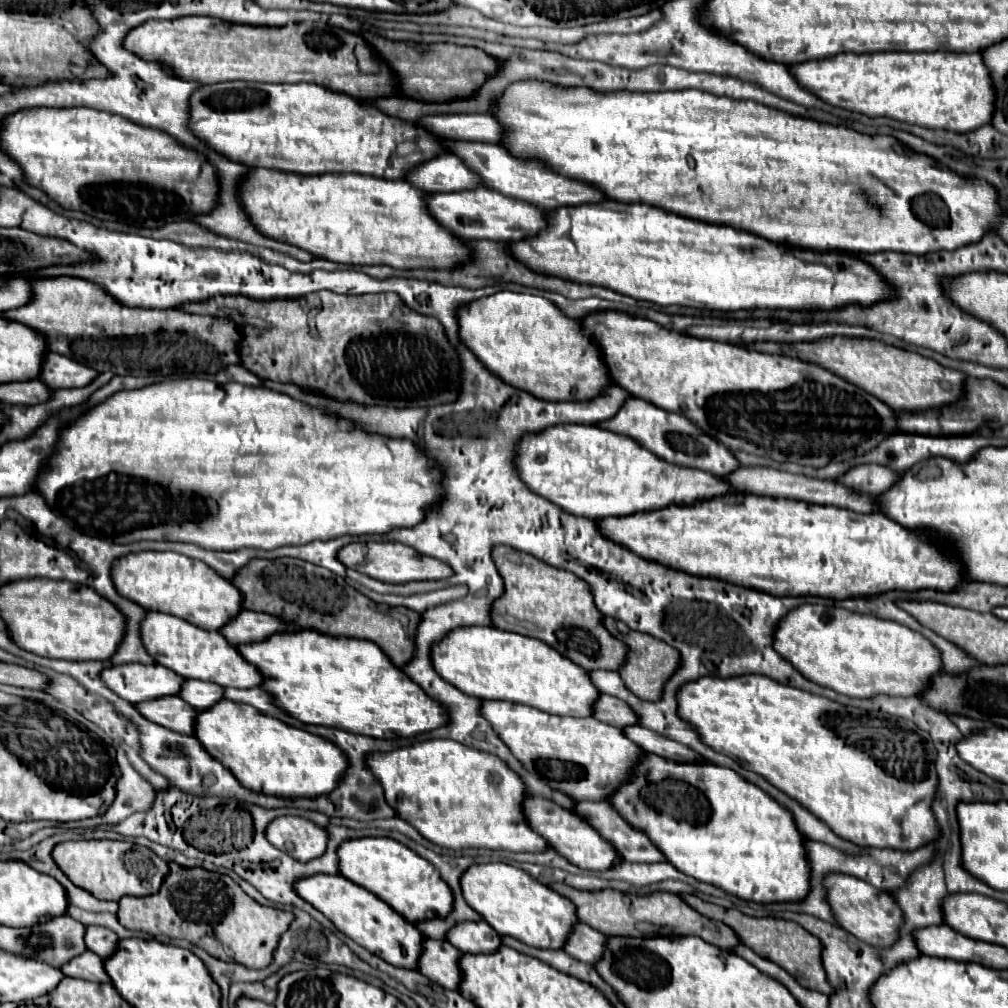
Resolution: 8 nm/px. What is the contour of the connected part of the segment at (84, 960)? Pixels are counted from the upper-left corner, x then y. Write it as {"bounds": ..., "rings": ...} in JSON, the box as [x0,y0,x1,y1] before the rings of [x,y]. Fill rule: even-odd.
{"bounds":[61,950,111,982],"rings":[[[91,950],[79,954],[77,958],[61,966],[61,970],[65,976],[71,976],[71,978],[81,978],[81,980],[91,980],[91,982],[111,982],[111,978],[105,972],[103,958],[93,954]]]}

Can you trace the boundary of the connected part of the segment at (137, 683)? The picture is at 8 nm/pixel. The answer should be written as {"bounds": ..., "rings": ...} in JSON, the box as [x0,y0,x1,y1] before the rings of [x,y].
{"bounds":[101,664,185,704],"rings":[[[159,664],[113,666],[103,670],[101,678],[113,692],[133,704],[163,696],[177,696],[181,690],[181,682],[185,682],[185,678],[173,674],[173,670],[165,670]]]}

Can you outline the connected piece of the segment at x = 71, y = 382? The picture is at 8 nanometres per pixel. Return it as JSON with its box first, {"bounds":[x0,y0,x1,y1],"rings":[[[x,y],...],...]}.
{"bounds":[41,354,99,388],"rings":[[[47,354],[41,380],[51,388],[73,388],[73,386],[87,386],[97,378],[99,372],[85,364],[77,364],[61,354]]]}

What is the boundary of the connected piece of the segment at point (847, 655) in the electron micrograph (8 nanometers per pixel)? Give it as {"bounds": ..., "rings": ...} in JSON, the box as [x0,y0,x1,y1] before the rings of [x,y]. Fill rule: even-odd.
{"bounds":[775,604,943,698],"rings":[[[803,604],[791,610],[779,624],[781,626],[775,632],[775,650],[787,658],[805,678],[851,698],[873,698],[875,694],[921,696],[925,686],[929,686],[929,678],[943,670],[941,652],[925,636],[903,624],[881,620],[877,616],[855,614],[823,604]]]}

